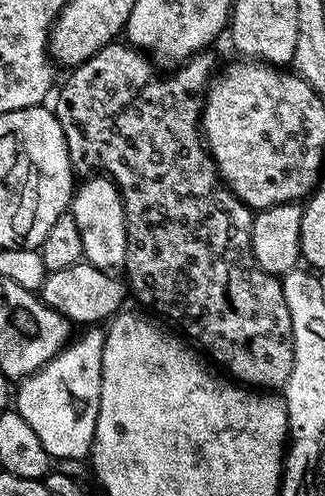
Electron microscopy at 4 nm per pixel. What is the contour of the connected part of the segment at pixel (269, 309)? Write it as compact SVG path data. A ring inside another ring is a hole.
M126 42L105 44L96 54L92 54L92 58L88 58L83 64L78 65L77 68L69 73L70 77L67 78L66 85L62 89L60 89L61 87L57 89L57 92L59 91L58 101L52 104L52 111L58 117L60 126L64 130L64 138L68 142L70 165L74 167L75 173L82 178L89 177L91 174L109 174L122 194L122 205L126 211L126 262L124 273L126 272L127 277L125 276L125 279L128 281L128 288L132 296L135 296L140 303L147 304L150 308L155 308L160 315L167 316L172 323L179 324L187 332L185 335L191 341L194 339L195 342L193 341L193 343L215 365L217 365L216 363L223 364L231 372L229 375L235 381L241 382L246 386L253 386L258 390L278 390L285 386L294 369L292 318L288 314L288 302L284 302L281 279L264 271L254 257L252 226L254 225L255 213L248 205L241 204L230 193L229 188L223 184L222 178L218 174L218 168L214 165L213 158L206 151L200 127L202 107L206 105L206 90L212 83L212 73L215 71L213 58L206 55L210 54L195 54L185 64L167 71L170 72L167 76L161 76L158 73L161 71L145 52Z

